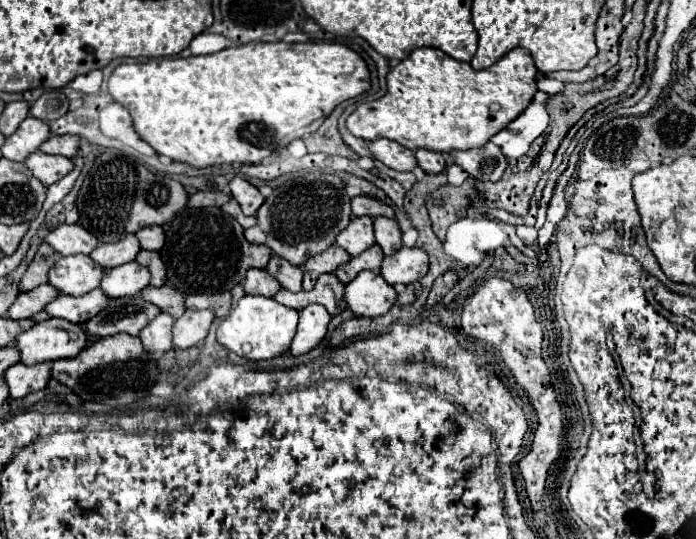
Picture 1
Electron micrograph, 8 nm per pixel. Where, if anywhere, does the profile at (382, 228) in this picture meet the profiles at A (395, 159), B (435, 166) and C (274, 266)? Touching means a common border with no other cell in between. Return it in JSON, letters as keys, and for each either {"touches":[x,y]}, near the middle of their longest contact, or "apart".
{"A":"apart","B":"apart","C":"apart"}

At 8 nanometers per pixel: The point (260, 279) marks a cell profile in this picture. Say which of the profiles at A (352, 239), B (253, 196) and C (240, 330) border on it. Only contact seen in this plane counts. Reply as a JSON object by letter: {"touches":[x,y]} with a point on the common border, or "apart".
{"A":"apart","B":"apart","C":{"touches":[259,295]}}

